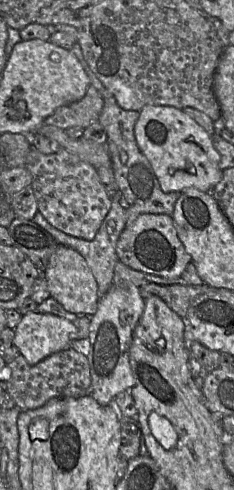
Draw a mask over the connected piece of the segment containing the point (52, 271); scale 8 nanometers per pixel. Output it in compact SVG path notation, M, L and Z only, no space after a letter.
M59 244L50 256L45 269L41 272L47 282L50 297L56 299L65 310L78 316L95 314L101 294L87 262L76 250Z

